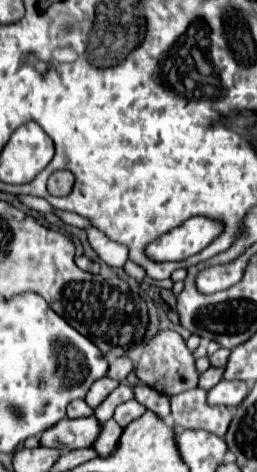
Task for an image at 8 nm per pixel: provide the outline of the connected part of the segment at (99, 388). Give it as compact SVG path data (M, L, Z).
M102 377L98 381L94 381L94 385L90 387L88 395L86 395L86 401L88 405L92 405L92 409L96 409L120 383L114 381L114 379L108 379L108 377Z

